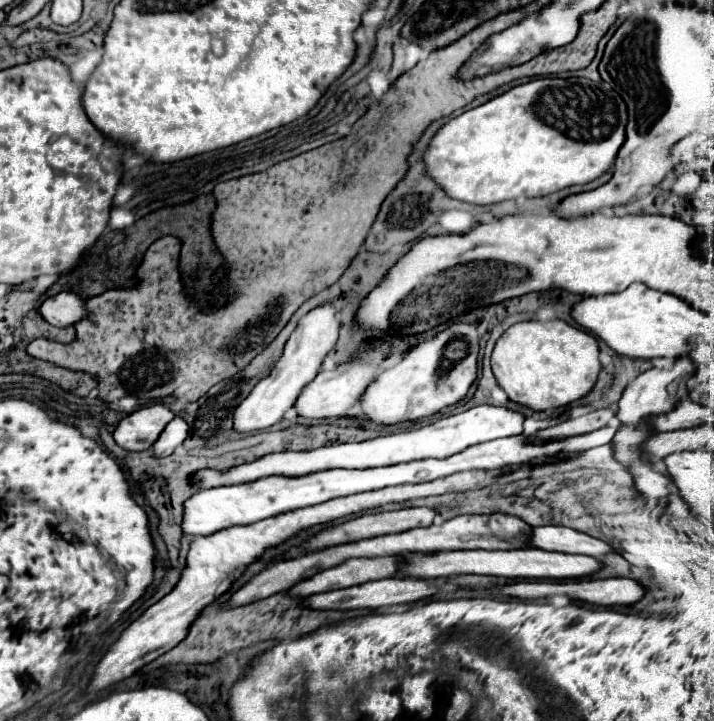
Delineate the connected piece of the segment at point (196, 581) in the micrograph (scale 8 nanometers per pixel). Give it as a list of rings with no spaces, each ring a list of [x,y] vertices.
[[[505,467],[501,471],[455,473],[455,475],[435,479],[435,481],[429,481],[429,483],[399,485],[399,487],[389,487],[389,489],[357,493],[357,495],[349,495],[349,497],[337,497],[337,499],[325,501],[321,505],[303,507],[303,509],[297,509],[297,511],[289,511],[289,513],[269,517],[269,519],[257,521],[253,525],[239,525],[239,527],[233,527],[233,529],[225,529],[221,533],[213,533],[213,535],[207,535],[207,537],[197,537],[197,541],[191,543],[191,549],[189,549],[189,555],[187,555],[187,565],[183,569],[183,575],[181,575],[179,583],[173,587],[173,591],[169,595],[159,599],[155,605],[151,605],[147,611],[143,611],[127,629],[121,631],[117,641],[107,649],[107,653],[95,665],[93,677],[91,677],[85,693],[95,693],[95,691],[101,691],[101,689],[105,689],[113,683],[119,683],[119,681],[127,679],[137,669],[151,663],[155,657],[159,657],[159,655],[167,653],[169,649],[173,649],[173,645],[177,645],[185,637],[189,625],[193,623],[193,617],[197,617],[199,611],[203,607],[211,605],[219,595],[223,595],[251,561],[261,557],[261,553],[267,547],[279,545],[287,537],[295,535],[299,529],[313,527],[313,525],[319,525],[319,523],[329,523],[329,521],[345,517],[349,513],[359,513],[363,509],[379,507],[379,505],[393,503],[393,501],[441,495],[447,489],[467,491],[467,489],[475,489],[475,487],[485,487],[485,485],[491,485],[491,483],[499,481],[507,471],[513,471],[513,469],[519,469],[519,467]]]

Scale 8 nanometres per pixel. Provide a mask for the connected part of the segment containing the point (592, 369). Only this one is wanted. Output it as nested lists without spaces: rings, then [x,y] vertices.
[[[521,321],[511,325],[495,343],[491,365],[497,383],[509,399],[535,411],[567,407],[593,389],[601,371],[599,347],[589,331],[571,327],[567,321]]]

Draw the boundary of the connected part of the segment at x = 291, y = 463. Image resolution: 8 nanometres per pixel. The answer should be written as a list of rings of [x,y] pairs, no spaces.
[[[479,405],[471,407],[463,413],[439,419],[431,425],[419,427],[419,429],[409,429],[409,431],[399,431],[399,433],[389,433],[381,435],[375,439],[359,441],[359,443],[339,443],[339,445],[325,445],[313,451],[283,451],[283,453],[269,453],[261,459],[255,459],[253,463],[245,465],[235,465],[225,471],[217,469],[201,469],[195,475],[195,483],[201,489],[207,487],[221,487],[221,485],[239,485],[239,483],[249,483],[257,481],[261,477],[271,477],[271,475],[285,475],[285,477],[301,477],[317,471],[327,471],[327,469],[369,469],[369,467],[383,467],[383,465],[397,465],[397,463],[407,463],[407,461],[419,461],[419,459],[445,459],[449,455],[455,455],[471,445],[483,443],[483,441],[493,441],[501,437],[511,437],[519,435],[523,429],[525,415],[521,411],[513,411],[507,407],[495,407],[495,405]]]

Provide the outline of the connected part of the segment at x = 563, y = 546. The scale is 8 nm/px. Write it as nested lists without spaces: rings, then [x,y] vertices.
[[[547,525],[547,527],[533,529],[531,547],[561,551],[561,553],[581,553],[591,557],[603,557],[615,551],[613,547],[609,547],[609,543],[597,537],[591,537],[571,527],[561,527],[561,525]]]

